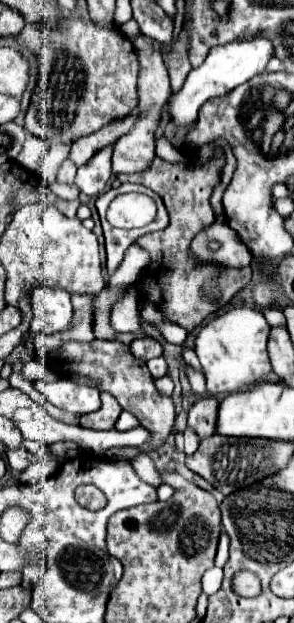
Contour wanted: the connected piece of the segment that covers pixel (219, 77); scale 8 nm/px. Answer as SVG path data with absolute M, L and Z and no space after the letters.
M256 37L252 41L234 41L234 43L226 43L226 45L220 45L220 47L214 47L206 61L192 69L182 85L182 89L178 93L174 93L170 99L168 99L168 115L170 115L170 121L176 125L176 127L188 127L192 123L196 123L196 117L198 117L198 109L208 101L208 99L214 99L214 97L222 97L226 93L230 93L232 89L236 89L238 85L250 81L254 75L260 75L266 67L266 63L270 61L272 57L272 43L264 37Z

